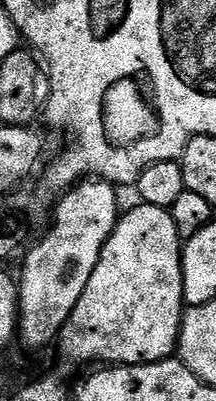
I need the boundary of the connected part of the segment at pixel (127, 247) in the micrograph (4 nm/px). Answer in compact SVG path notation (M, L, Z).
M141 202L135 203L135 208L130 208L118 217L118 225L112 230L108 242L102 248L100 262L96 262L96 270L92 270L92 278L88 278L88 286L84 286L84 294L80 294L80 302L76 302L76 310L68 318L68 322L62 327L56 341L56 348L62 351L66 360L74 364L94 364L90 366L125 366L127 364L155 364L161 360L169 360L178 351L178 335L182 333L182 318L184 305L184 278L182 277L182 249L183 239L178 235L176 222L172 222L169 211L160 206L152 206Z

